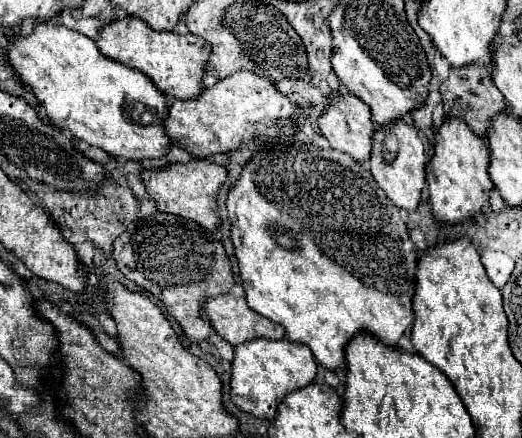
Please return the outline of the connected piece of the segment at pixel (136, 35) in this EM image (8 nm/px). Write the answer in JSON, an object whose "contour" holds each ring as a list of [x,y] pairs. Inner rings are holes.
{"contour":[[[128,16],[124,20],[112,20],[104,24],[94,42],[102,56],[140,70],[168,98],[196,98],[198,90],[202,90],[200,80],[204,76],[206,58],[210,56],[210,44],[204,38],[194,34],[180,36],[174,32],[158,32],[146,26],[146,22],[140,22],[140,18]]]}

